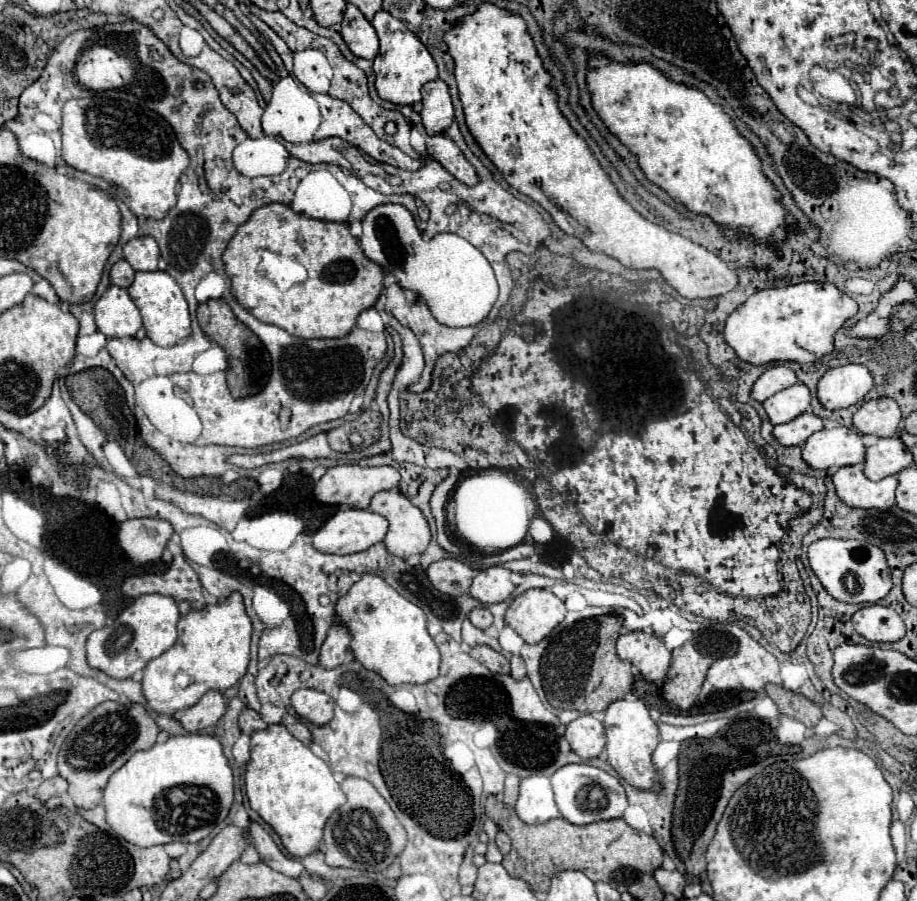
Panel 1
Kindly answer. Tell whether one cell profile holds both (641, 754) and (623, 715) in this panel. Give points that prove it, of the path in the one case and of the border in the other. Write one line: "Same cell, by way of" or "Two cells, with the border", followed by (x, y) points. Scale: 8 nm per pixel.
Same cell, by way of (634, 735)

